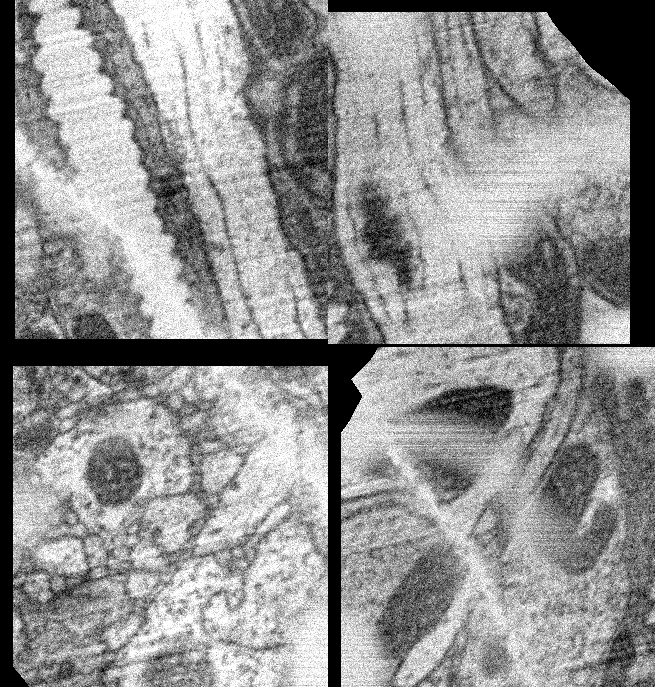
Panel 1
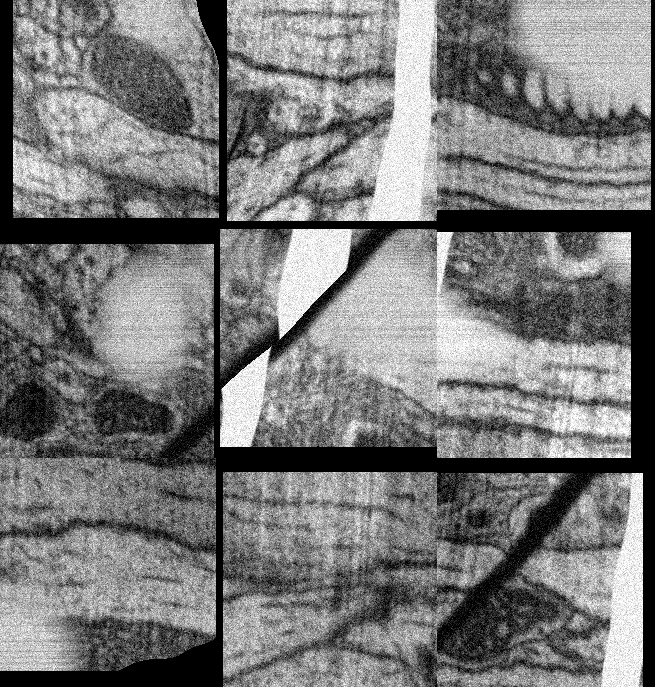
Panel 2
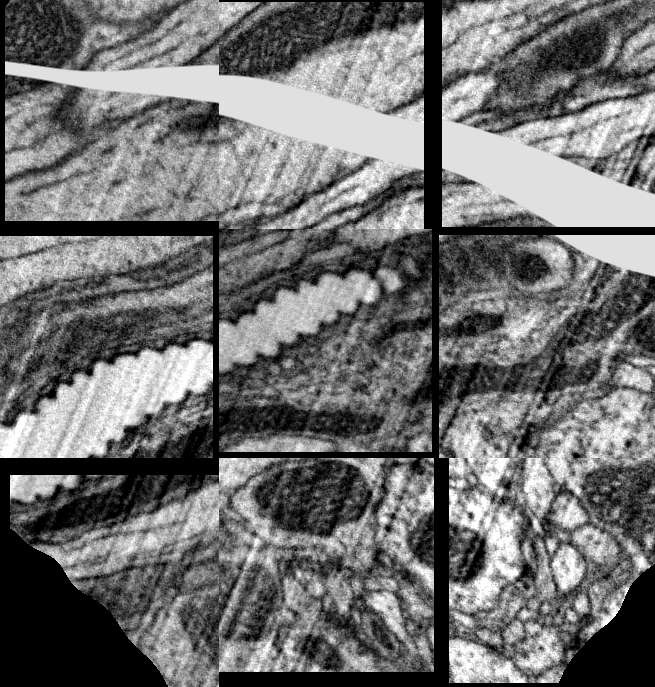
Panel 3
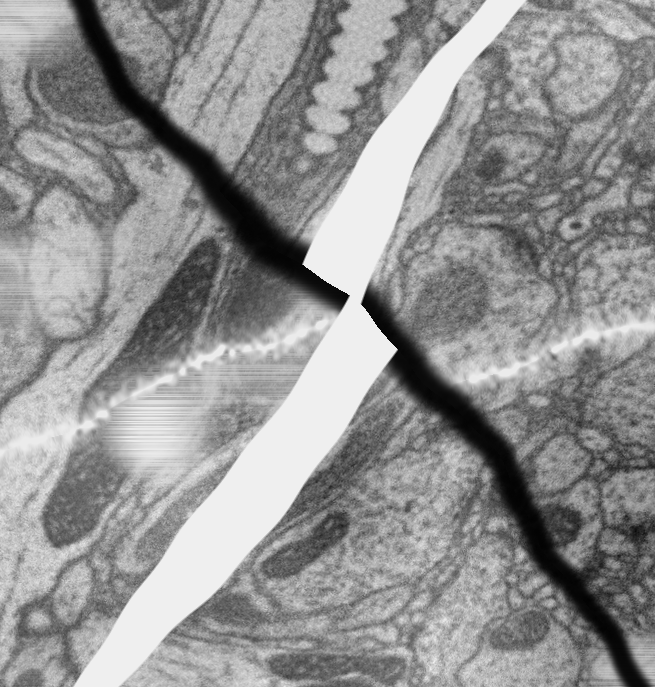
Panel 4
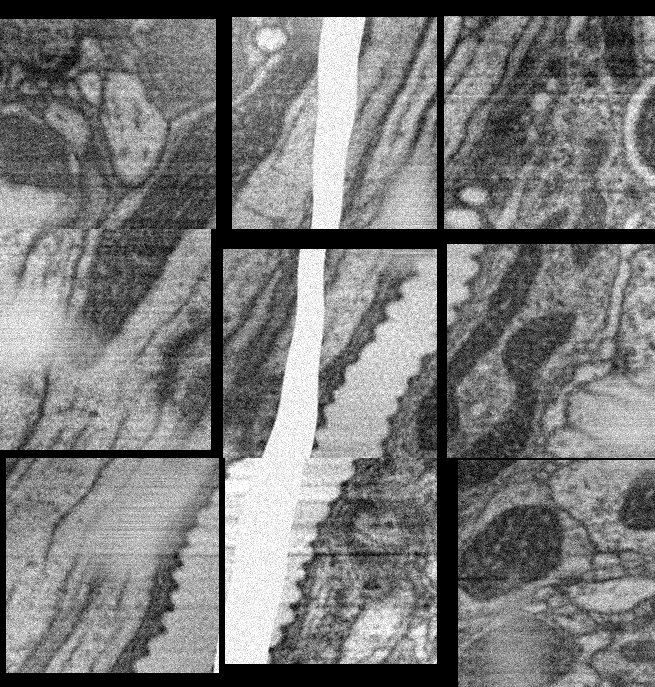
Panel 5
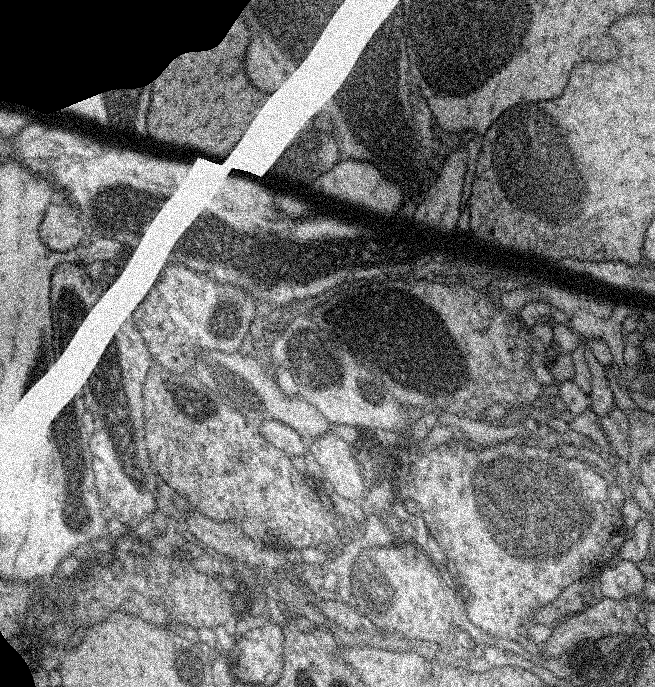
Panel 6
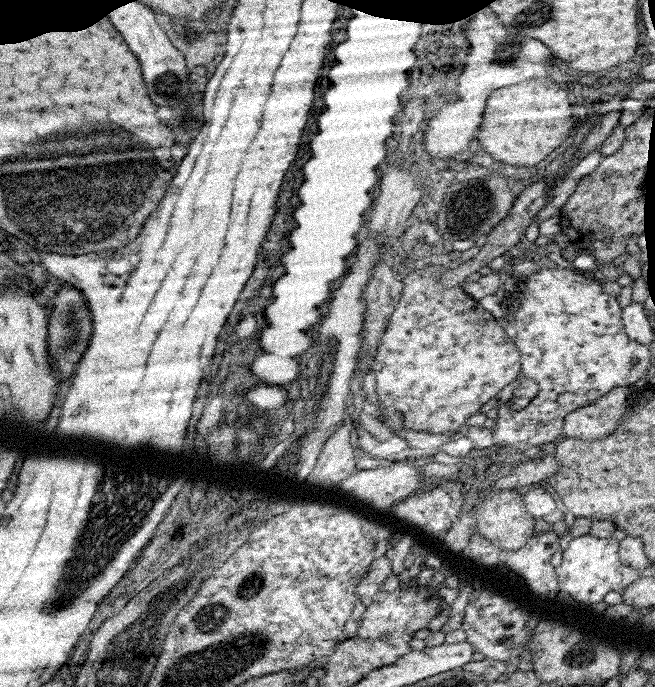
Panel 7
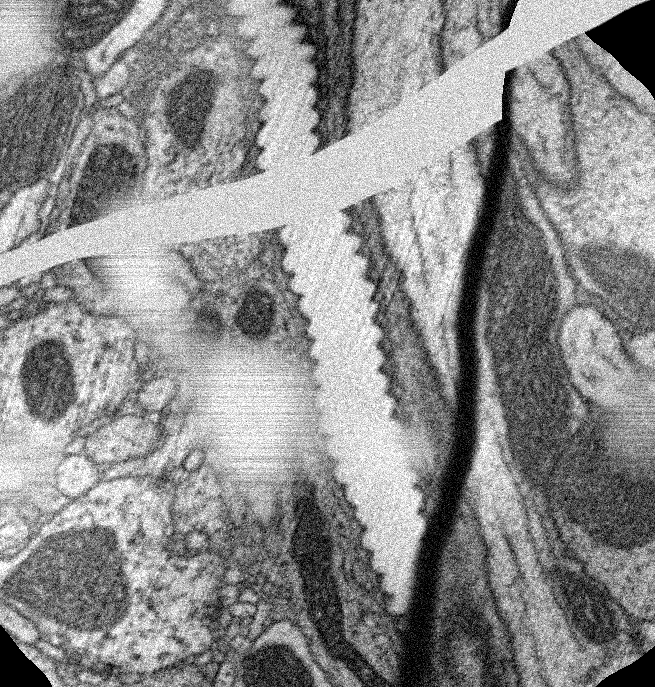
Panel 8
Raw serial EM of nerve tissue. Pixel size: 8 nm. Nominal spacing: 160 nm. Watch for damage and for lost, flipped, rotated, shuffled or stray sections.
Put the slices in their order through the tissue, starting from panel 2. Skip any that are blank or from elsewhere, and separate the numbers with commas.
2, 3, 5, 8, 1, 7, 4, 6

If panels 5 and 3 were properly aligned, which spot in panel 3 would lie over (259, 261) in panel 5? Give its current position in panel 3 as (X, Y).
(335, 161)

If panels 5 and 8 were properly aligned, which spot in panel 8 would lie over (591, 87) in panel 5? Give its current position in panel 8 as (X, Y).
(379, 685)

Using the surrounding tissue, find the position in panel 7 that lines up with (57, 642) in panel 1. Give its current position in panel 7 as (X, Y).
(653, 479)

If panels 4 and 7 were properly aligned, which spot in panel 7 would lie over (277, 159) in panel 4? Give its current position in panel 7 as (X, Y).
(298, 236)

